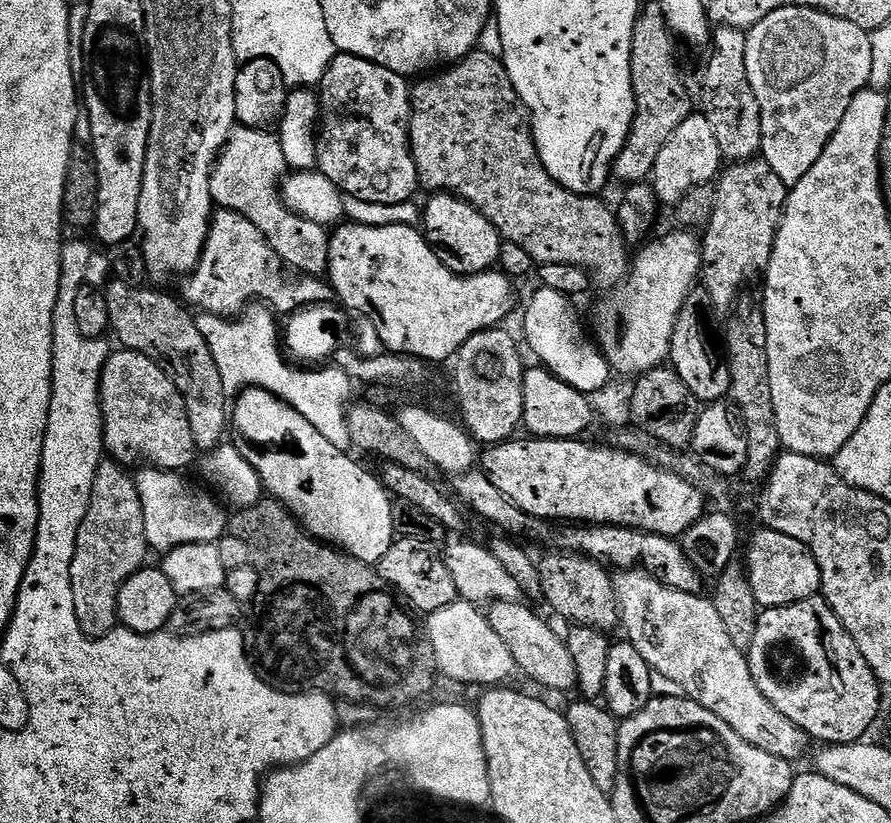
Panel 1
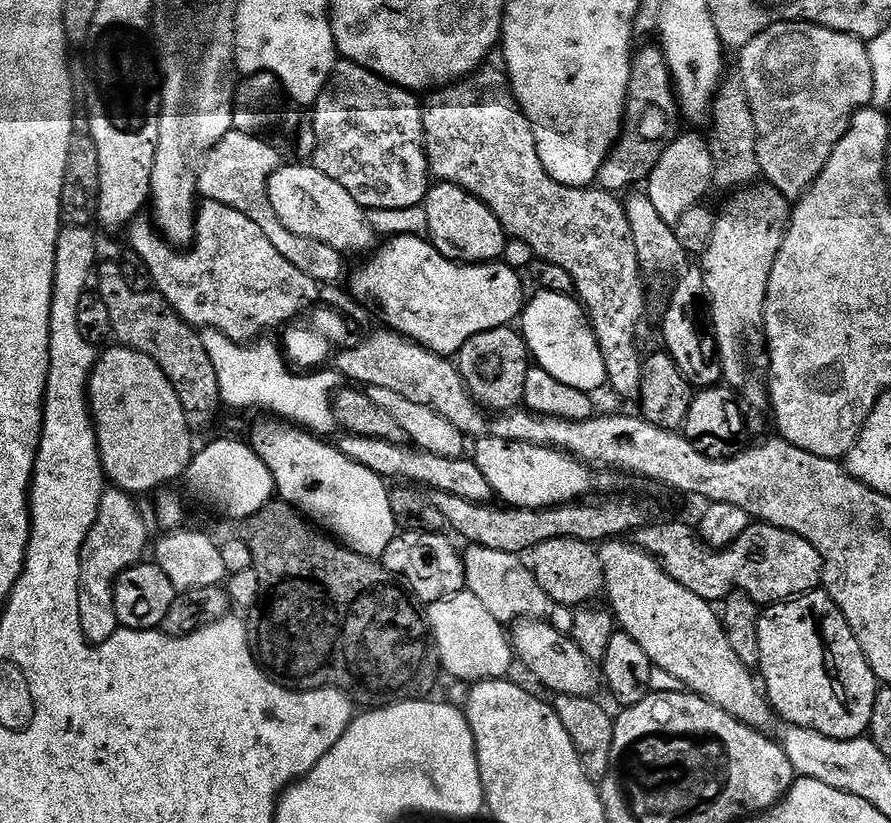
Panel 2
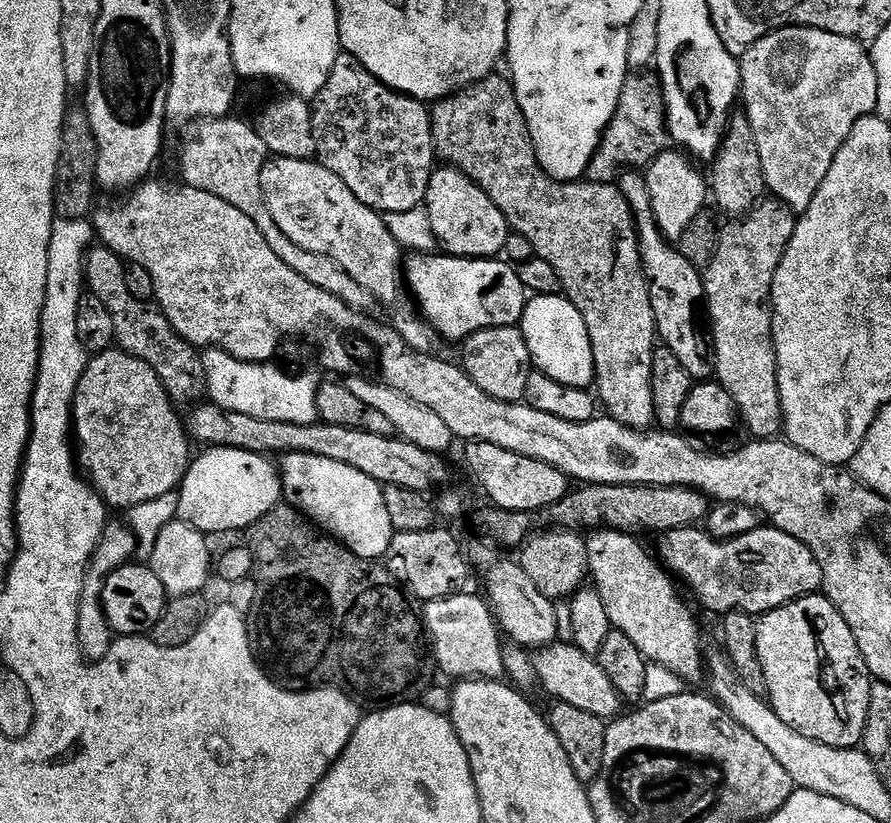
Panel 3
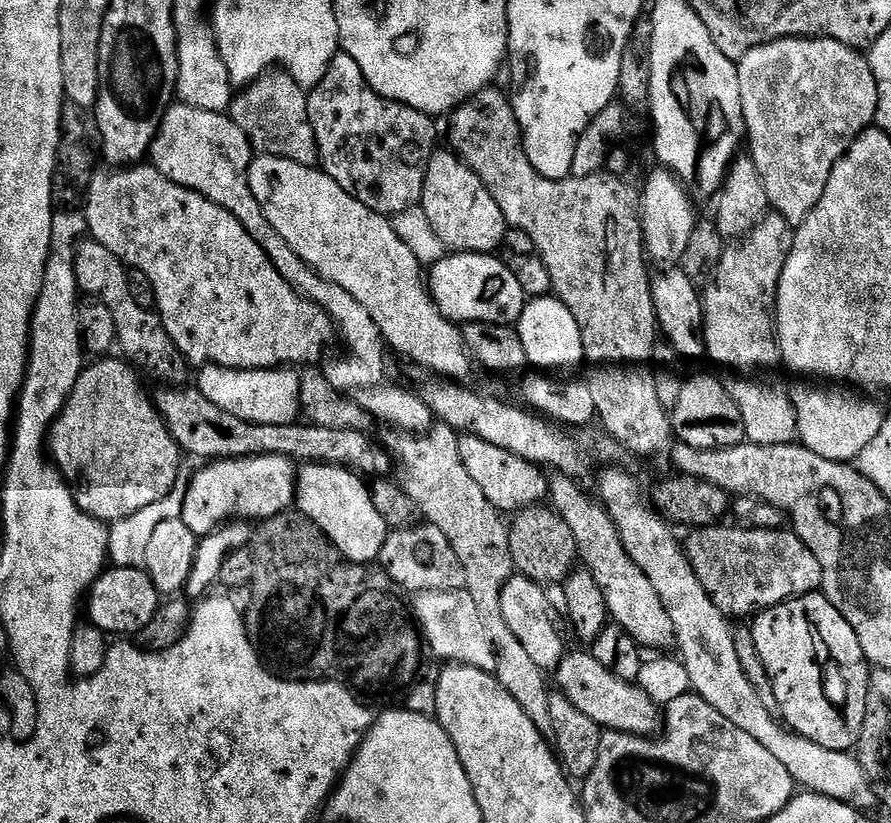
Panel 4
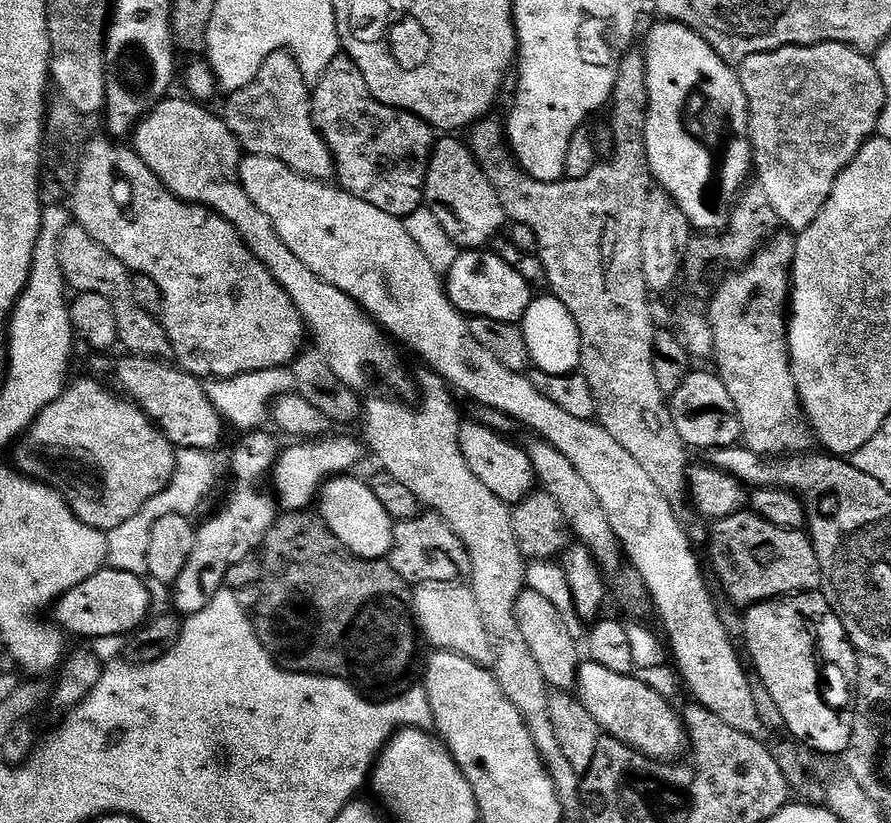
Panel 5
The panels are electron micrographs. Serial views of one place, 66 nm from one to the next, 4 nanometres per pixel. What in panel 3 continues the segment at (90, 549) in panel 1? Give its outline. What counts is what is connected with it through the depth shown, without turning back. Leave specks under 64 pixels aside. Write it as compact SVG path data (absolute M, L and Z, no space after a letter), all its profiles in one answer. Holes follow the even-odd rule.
M110 522L104 527L104 533L100 535L100 541L92 555L92 563L88 565L88 574L80 593L78 614L74 618L76 637L80 643L80 654L89 661L101 660L110 650L114 639L112 627L108 625L108 619L104 613L104 606L100 603L104 579L114 570L118 570L122 565L129 563L136 555L136 535L131 527L127 528L126 525L116 524L116 522Z

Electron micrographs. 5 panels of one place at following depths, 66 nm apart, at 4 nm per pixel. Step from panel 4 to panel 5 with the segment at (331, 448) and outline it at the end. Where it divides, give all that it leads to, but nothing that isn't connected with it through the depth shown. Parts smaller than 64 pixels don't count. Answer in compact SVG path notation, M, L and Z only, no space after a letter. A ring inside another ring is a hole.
M131 354L123 358L125 360L116 364L115 387L152 419L170 443L177 449L189 448L203 452L216 450L224 440L226 421L210 402L207 387L202 383L201 377L192 376L183 368L163 360L151 360Z

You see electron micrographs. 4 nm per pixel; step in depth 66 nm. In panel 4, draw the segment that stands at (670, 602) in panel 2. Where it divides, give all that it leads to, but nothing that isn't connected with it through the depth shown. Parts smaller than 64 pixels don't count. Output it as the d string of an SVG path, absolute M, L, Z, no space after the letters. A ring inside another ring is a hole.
M563 474L553 475L548 482L547 495L551 507L574 533L579 563L588 568L590 574L594 574L594 582L598 582L598 587L606 598L609 617L615 624L622 626L645 649L671 649L675 645L676 635L670 622L670 614L666 606L662 606L658 590L654 590L650 578L646 578L638 562L634 562L634 558L626 552L626 546L622 544L622 538L618 534L618 526L614 526L608 509L599 499L591 500L584 493L580 482L579 479Z

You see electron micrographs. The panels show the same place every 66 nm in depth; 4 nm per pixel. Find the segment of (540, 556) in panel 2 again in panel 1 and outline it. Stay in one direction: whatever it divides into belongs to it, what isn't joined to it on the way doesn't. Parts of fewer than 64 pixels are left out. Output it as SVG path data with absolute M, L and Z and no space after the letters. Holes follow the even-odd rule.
M549 551L549 556L539 561L540 590L543 599L548 599L548 604L564 620L572 620L573 625L581 628L598 628L601 632L611 633L612 628L619 629L622 621L620 618L620 600L616 597L613 573L605 565L589 556L582 556L578 552Z

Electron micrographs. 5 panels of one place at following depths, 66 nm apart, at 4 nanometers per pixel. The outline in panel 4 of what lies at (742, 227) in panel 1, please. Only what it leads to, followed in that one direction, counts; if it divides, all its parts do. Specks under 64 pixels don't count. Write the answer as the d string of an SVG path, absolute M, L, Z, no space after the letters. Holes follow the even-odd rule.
M775 210L769 211L768 215L760 219L758 226L754 226L752 232L725 247L720 260L715 263L708 289L705 287L702 292L707 359L712 359L718 367L729 368L734 375L740 376L737 380L729 379L726 387L730 398L734 398L734 406L738 406L738 414L742 414L747 443L758 446L782 446L797 439L796 408L792 405L792 392L776 373L776 367L779 369L782 364L780 344L776 340L776 295L795 237L794 225Z

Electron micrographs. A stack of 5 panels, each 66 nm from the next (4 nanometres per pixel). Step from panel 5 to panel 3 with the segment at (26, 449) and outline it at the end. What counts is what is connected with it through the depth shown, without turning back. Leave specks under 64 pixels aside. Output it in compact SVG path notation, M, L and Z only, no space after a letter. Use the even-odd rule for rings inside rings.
M113 346L107 352L95 353L78 382L72 403L74 444L78 449L78 464L89 484L104 499L109 509L139 509L151 500L173 495L188 473L190 437L185 421L179 416L163 382L146 361Z

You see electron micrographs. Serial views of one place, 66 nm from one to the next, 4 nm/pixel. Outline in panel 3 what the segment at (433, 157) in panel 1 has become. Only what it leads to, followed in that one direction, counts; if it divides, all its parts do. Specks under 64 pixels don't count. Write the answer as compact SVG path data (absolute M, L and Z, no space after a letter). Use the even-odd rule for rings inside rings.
M489 74L485 80L435 101L430 111L437 157L486 190L490 202L502 210L509 229L530 240L535 255L551 266L560 279L563 295L582 314L593 347L594 392L603 411L628 428L651 429L656 419L652 354L658 347L658 333L654 310L650 306L650 290L640 261L636 223L619 187L615 183L561 182L541 170L524 127L524 115L516 101L512 81L505 77L503 80L500 74Z

